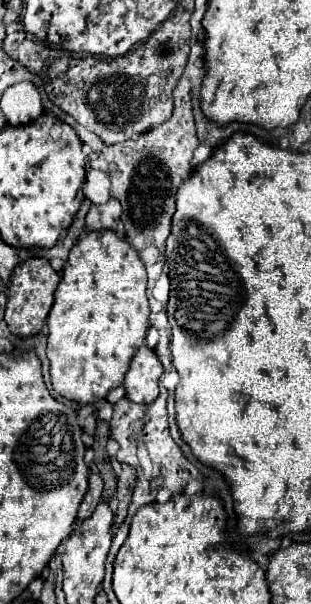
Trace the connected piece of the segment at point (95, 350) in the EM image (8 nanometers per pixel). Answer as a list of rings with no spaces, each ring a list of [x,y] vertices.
[[[89,230],[71,248],[55,302],[47,316],[53,388],[83,404],[105,398],[107,392],[123,384],[133,354],[145,344],[149,330],[145,264],[133,244],[115,230]]]

